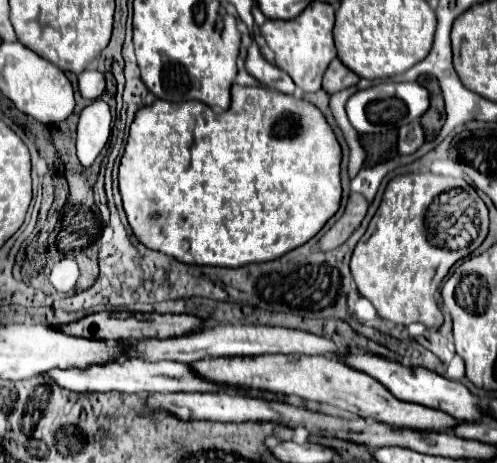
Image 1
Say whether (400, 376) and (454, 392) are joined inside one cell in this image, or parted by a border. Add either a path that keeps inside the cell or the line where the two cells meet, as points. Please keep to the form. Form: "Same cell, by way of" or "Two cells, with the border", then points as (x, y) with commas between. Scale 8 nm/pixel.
Same cell, by way of (450, 393)

